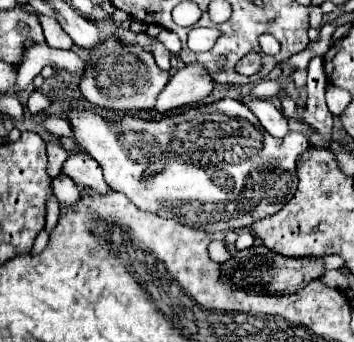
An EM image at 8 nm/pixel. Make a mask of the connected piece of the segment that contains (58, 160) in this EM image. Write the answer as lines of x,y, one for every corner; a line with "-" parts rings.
53,142
53,144
47,146
47,156
49,156
49,170
47,170
47,174
55,178
55,176
61,174
61,166
63,166
63,160
67,158
67,152
57,142

